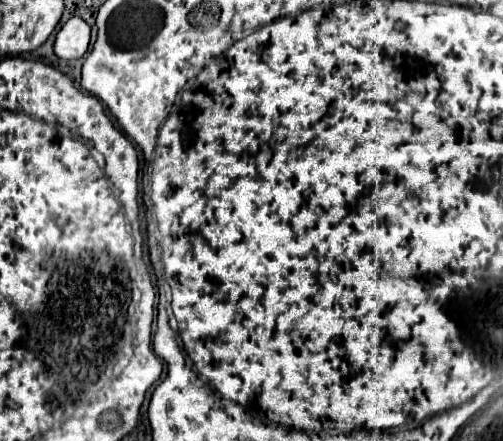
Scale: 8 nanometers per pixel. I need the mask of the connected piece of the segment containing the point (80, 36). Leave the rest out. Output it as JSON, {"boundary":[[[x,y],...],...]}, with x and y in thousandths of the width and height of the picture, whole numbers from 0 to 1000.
{"boundary":[[[161,36],[137,41],[109,82],[109,100],[105,100],[109,122],[125,136],[161,132],[177,104],[177,73],[181,63]]]}

